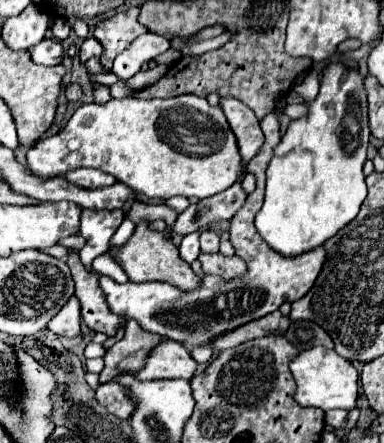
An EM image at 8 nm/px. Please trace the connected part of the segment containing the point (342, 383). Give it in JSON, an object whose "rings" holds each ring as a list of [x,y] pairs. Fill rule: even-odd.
{"rings":[[[309,348],[299,352],[291,362],[289,362],[289,370],[295,378],[295,400],[301,406],[315,406],[321,410],[333,410],[333,408],[345,408],[351,410],[355,408],[355,400],[357,400],[357,370],[353,368],[353,364],[345,358],[341,358],[335,350],[329,348]]]}

